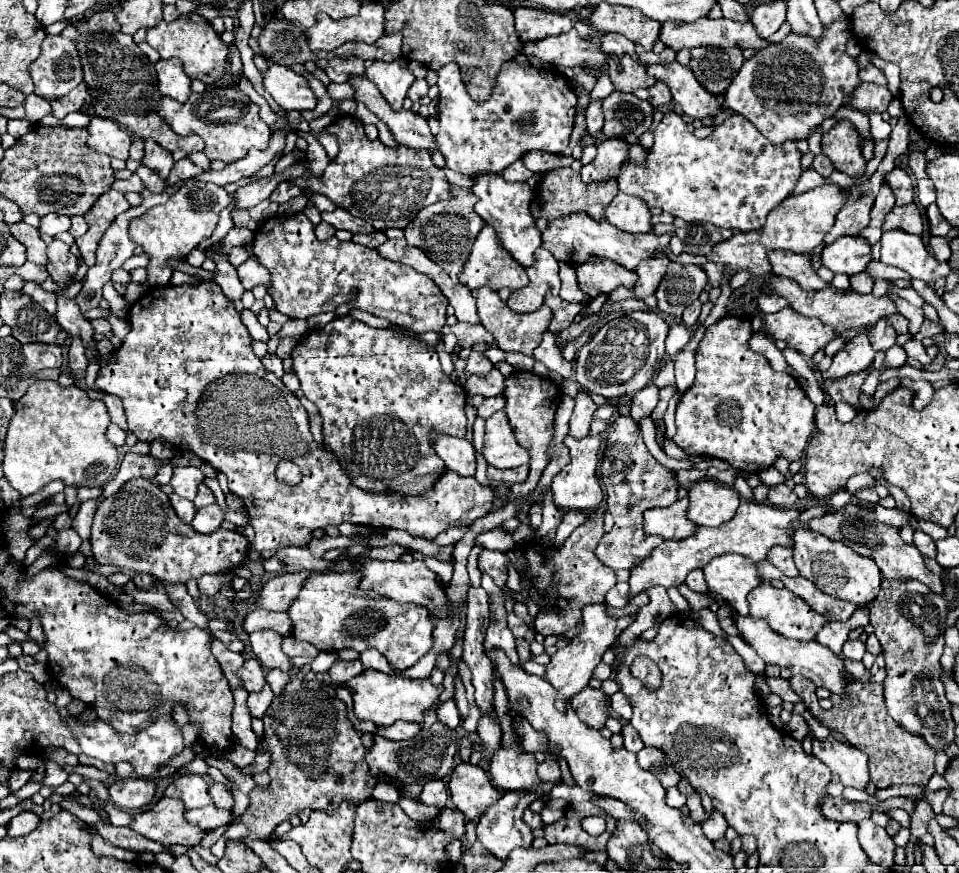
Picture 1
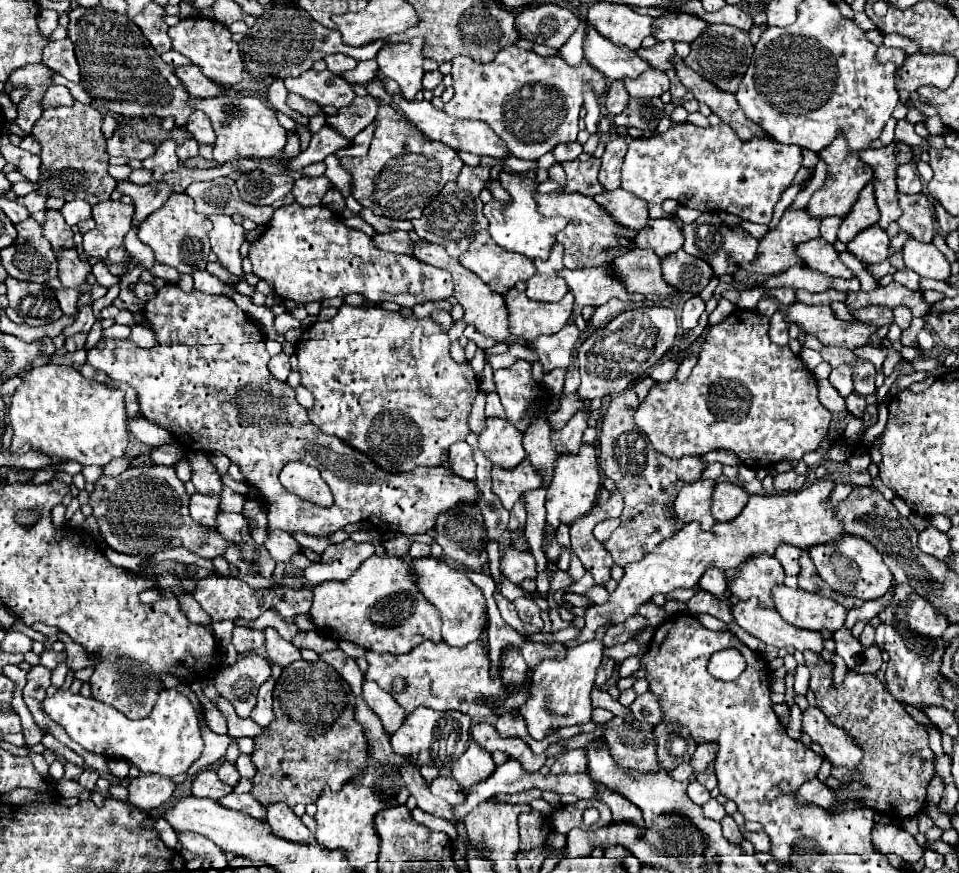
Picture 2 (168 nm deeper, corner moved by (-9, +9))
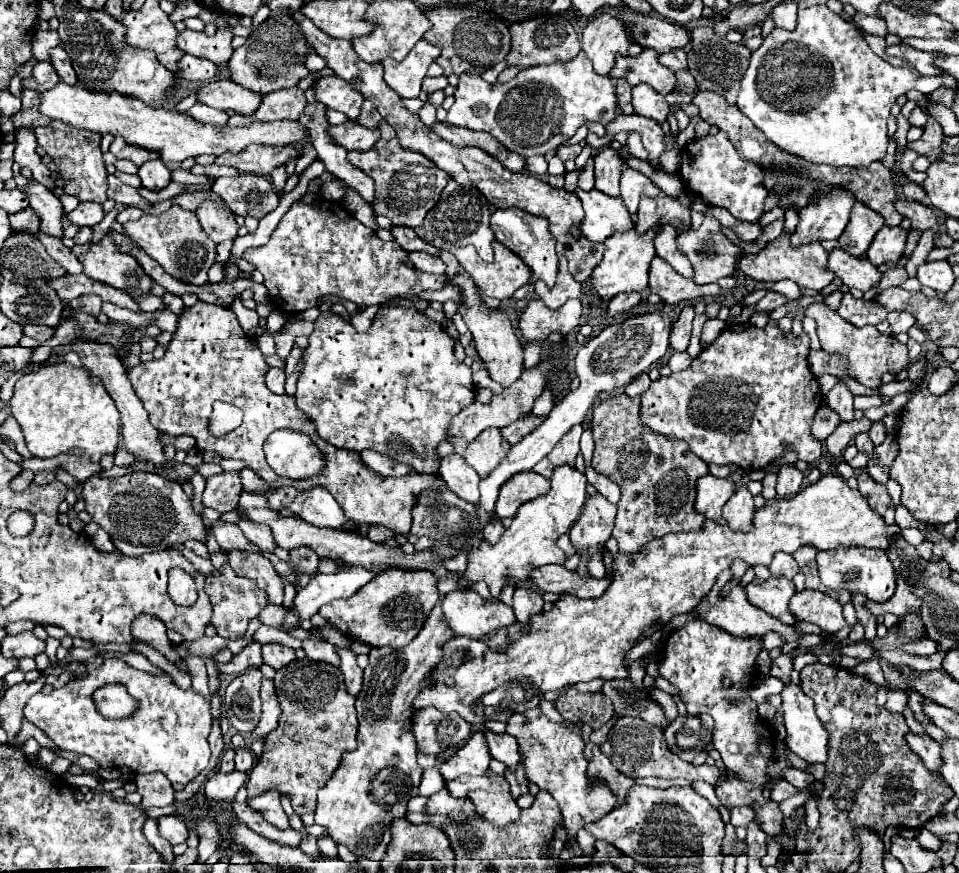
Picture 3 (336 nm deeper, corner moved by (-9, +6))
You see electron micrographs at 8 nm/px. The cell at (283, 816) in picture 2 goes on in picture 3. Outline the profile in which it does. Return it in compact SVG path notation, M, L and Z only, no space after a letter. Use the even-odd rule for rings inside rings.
M269 791L269 793L265 793L265 795L259 795L257 799L249 799L247 803L249 803L253 809L261 811L261 815L263 815L271 825L275 825L277 829L281 829L281 831L291 829L289 817L287 817L287 813L285 813L283 807L281 807L281 795L279 795L277 791Z

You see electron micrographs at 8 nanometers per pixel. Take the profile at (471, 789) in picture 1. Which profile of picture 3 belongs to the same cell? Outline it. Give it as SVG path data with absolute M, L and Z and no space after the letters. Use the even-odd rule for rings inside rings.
M477 731L451 759L447 759L439 771L445 779L457 779L461 775L485 775L489 769L489 749L481 731Z

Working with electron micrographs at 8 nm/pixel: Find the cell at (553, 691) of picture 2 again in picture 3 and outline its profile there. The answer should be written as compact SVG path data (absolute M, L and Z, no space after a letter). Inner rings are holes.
M535 707L525 713L517 713L507 721L507 733L517 737L521 759L527 771L527 779L557 799L565 829L569 833L569 847L575 843L575 835L581 827L585 827L591 821L601 819L615 807L613 793L605 787L601 781L589 781L587 779L587 759L583 755L583 721L561 721L553 723L549 721L541 707Z

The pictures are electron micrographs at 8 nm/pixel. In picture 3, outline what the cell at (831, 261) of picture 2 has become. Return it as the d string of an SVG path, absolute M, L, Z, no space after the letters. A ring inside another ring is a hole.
M841 249L829 251L827 267L849 289L855 287L861 291L869 291L881 279L881 273L877 271L877 267L873 267L867 259L861 261L861 259L853 257Z

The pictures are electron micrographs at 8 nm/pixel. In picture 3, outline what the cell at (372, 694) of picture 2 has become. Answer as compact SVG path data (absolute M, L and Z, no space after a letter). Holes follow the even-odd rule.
M337 649L339 659L341 659L341 671L345 677L345 685L347 691L357 697L363 689L363 669L359 669L357 661L355 661L355 653L351 649Z

